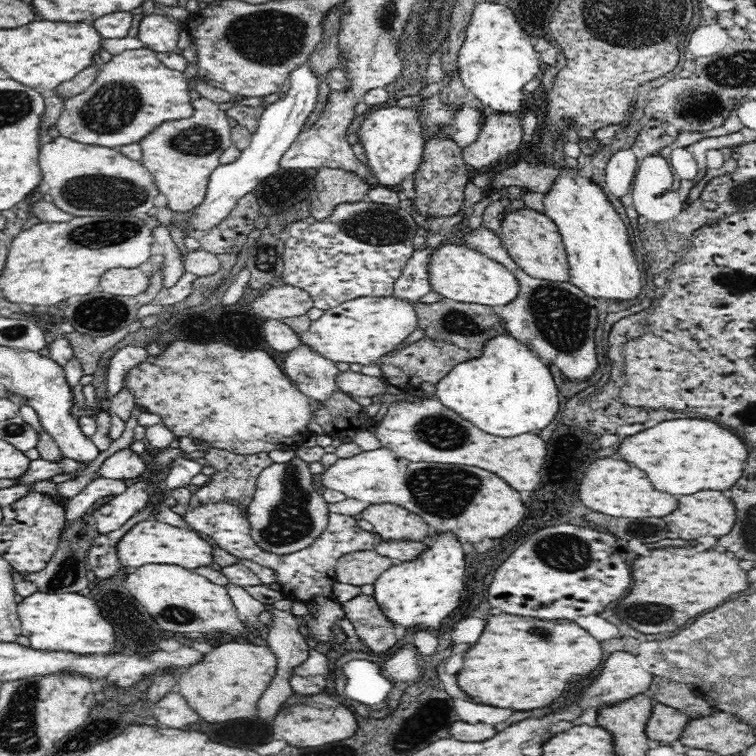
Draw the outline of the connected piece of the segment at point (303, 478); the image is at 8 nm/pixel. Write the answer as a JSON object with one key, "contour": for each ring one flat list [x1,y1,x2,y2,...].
{"contour":[[296,456,285,465,268,466,256,479,256,490,247,507,251,535,264,552,292,554,308,548,328,526,329,503,314,485,310,464]]}

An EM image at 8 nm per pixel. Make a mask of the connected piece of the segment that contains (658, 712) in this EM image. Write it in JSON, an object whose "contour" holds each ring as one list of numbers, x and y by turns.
{"contour":[[657,703,646,724,648,739,669,745,681,739,684,728,689,724,688,720,691,718,677,708]]}

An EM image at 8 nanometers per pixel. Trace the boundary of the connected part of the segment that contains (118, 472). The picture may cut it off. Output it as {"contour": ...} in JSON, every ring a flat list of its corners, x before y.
{"contour":[[130,447,120,449,112,454,97,470,100,477,116,478,116,480,135,479,142,472,146,472,146,462]]}

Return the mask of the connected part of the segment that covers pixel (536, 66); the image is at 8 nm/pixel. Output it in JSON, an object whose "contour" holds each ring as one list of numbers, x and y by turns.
{"contour":[[478,2,474,5,457,63,458,76,469,92,493,111,506,113,524,108,527,98,522,87,543,70,532,38,526,35,514,11,500,2]]}

